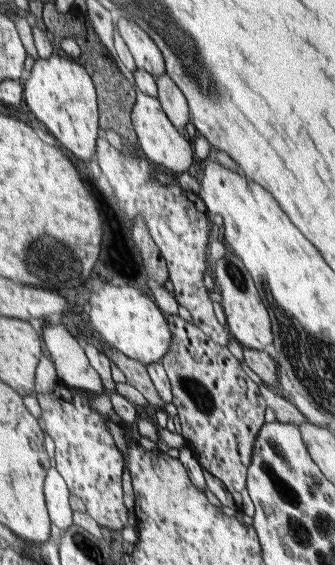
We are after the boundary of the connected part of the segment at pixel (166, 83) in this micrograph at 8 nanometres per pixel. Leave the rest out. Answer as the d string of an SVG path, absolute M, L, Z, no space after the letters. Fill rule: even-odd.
M164 72L154 76L156 78L156 86L158 86L158 100L162 102L166 116L170 118L170 122L174 122L174 126L178 130L184 130L184 124L190 120L190 112L188 112L188 102L184 98L184 94L180 92L180 88L172 82L172 78Z

